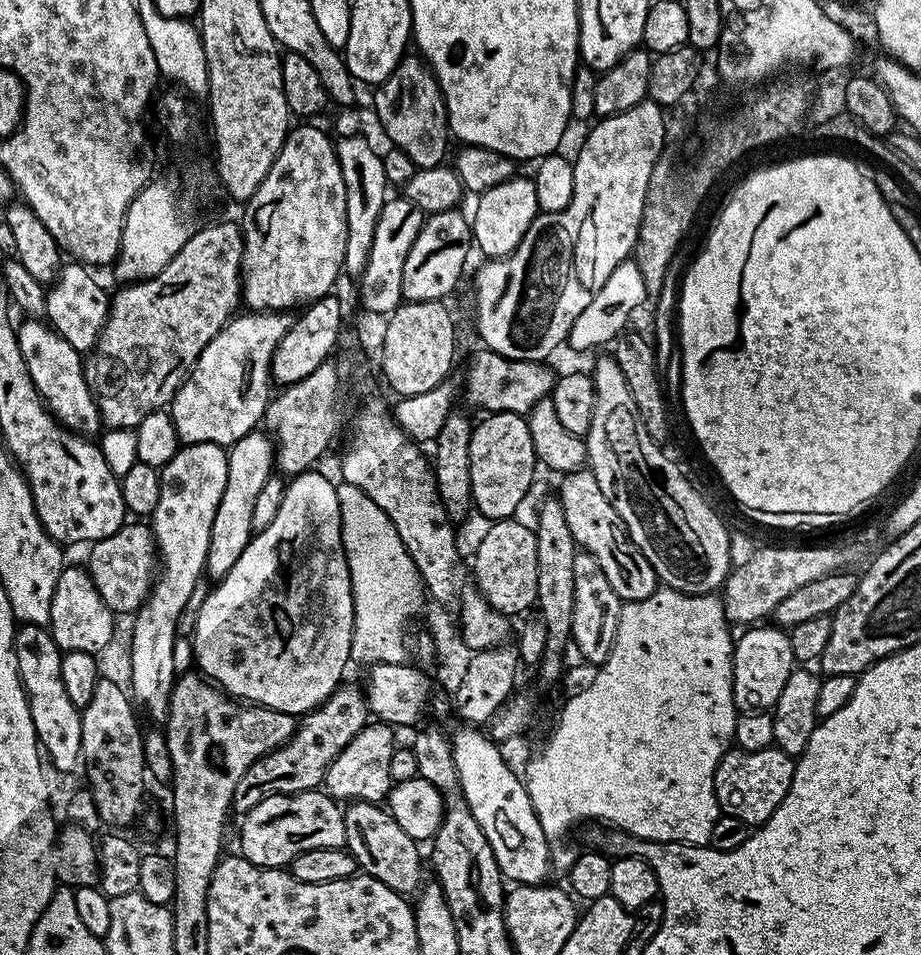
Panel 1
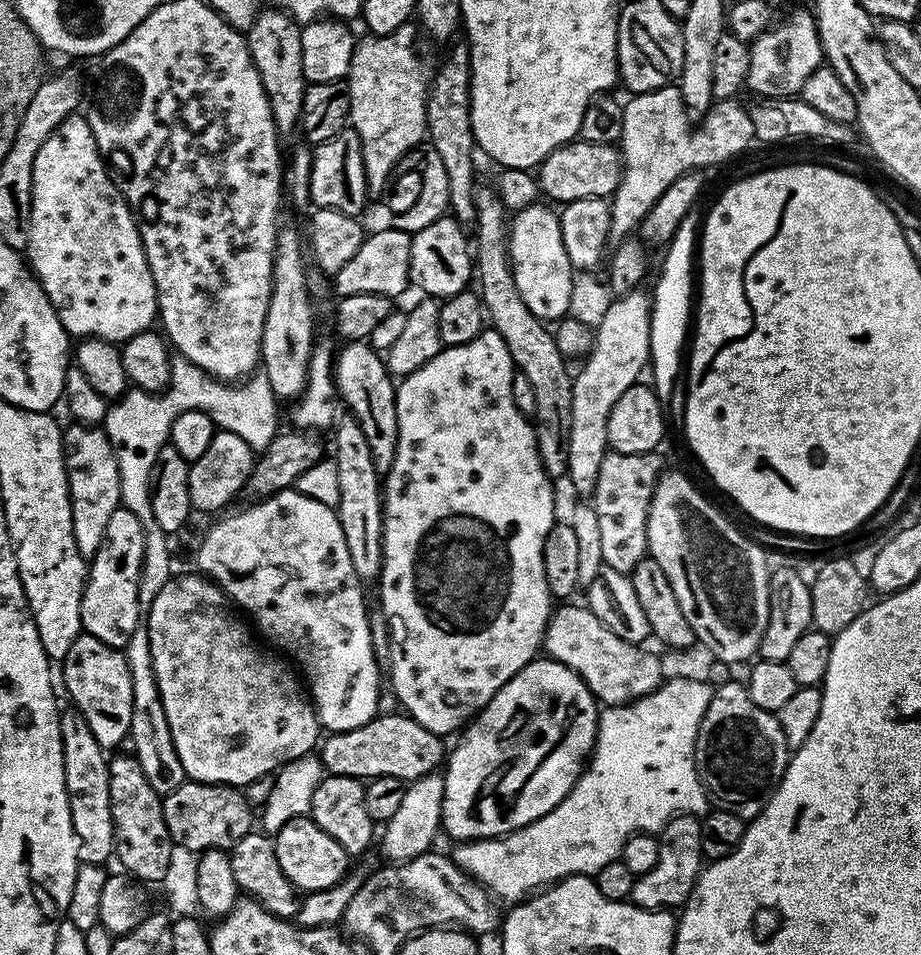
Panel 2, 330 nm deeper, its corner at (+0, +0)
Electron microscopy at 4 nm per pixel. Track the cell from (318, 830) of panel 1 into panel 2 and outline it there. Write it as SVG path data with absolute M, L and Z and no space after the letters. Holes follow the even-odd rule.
M300 816L296 820L286 822L282 830L274 833L274 843L278 854L278 866L282 868L282 874L286 876L301 893L321 892L330 886L340 883L349 875L350 857L326 830L322 830L308 816Z

